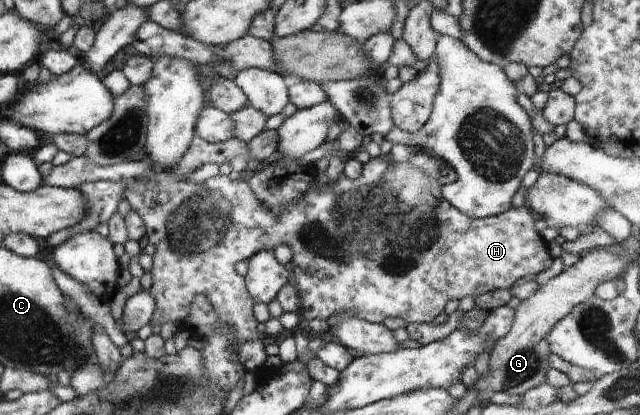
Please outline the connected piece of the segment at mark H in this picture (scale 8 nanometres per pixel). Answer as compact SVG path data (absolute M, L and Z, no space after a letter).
M394 144L389 153L381 154L379 157L371 158L365 165L362 175L357 179L350 179L345 174L342 174L336 182L327 182L322 178L322 184L314 186L305 195L304 199L299 204L290 205L280 214L274 214L270 209L267 209L253 193L249 187L246 179L239 180L230 179L225 174L217 174L208 180L197 183L191 181L188 177L177 178L173 172L155 169L151 163L145 159L141 161L119 162L111 165L97 165L91 158L87 156L74 156L71 160L60 166L53 166L49 174L42 178L42 184L48 186L55 186L58 188L78 188L79 185L85 182L94 182L97 180L105 180L112 182L119 182L124 184L124 198L130 203L131 207L141 216L146 227L146 235L144 242L151 243L155 246L155 254L152 256L153 266L150 270L152 286L148 289L150 294L154 297L156 308L152 315L150 325L163 325L164 323L173 323L179 331L191 330L190 325L190 305L196 296L200 294L205 296L206 300L214 307L218 317L218 330L209 332L206 337L201 335L199 338L193 336L192 343L195 343L202 353L202 364L206 373L206 381L211 390L216 390L221 394L227 394L229 391L243 380L245 369L240 364L238 358L238 351L240 345L246 341L255 341L262 339L262 336L257 332L257 325L259 322L255 319L253 306L253 298L249 295L247 286L245 285L245 278L235 271L235 264L241 260L248 260L254 253L265 248L273 248L280 243L286 243L293 250L293 259L290 265L293 271L293 279L296 290L299 294L300 308L298 313L301 317L312 320L320 319L327 321L333 313L347 309L349 311L360 313L360 317L368 322L383 323L385 317L401 317L405 321L417 323L432 323L433 319L444 311L447 301L450 299L461 299L463 297L479 297L479 295L493 290L509 290L510 287L521 277L525 275L539 274L541 271L551 267L553 258L549 255L547 242L541 237L541 234L535 230L534 220L529 213L529 209L524 205L519 208L513 206L506 212L500 213L496 216L487 216L484 218L472 218L464 213L461 213L457 208L454 208L450 203L444 200L442 196L442 187L449 184L456 178L456 171L453 166L440 157L433 156L421 148L414 148L405 144Z

